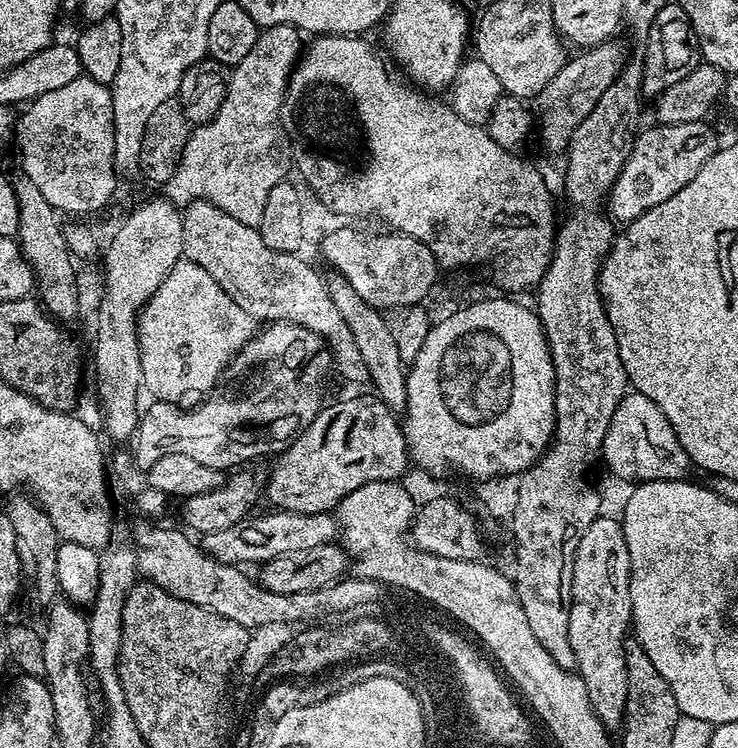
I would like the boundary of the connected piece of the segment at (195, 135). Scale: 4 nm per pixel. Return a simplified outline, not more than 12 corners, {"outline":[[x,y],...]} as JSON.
{"outline":[[265,28],[163,195],[259,229],[300,29]]}

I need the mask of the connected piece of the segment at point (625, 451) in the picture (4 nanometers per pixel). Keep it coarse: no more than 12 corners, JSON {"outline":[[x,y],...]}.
{"outline":[[624,395],[603,460],[636,484],[687,480],[692,460],[666,414]]}

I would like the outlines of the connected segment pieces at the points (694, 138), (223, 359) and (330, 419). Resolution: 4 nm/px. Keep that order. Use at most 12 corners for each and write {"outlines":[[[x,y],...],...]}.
{"outlines":[[[704,120],[645,127],[606,201],[637,220],[717,150]],[[185,258],[138,317],[143,387],[204,390],[254,334]],[[379,398],[325,403],[268,472],[269,505],[332,512],[410,468]]]}

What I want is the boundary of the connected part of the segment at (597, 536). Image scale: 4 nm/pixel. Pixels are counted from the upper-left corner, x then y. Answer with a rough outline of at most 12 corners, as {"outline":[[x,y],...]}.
{"outline":[[601,514],[572,559],[576,672],[609,730],[624,721],[630,554]]}

